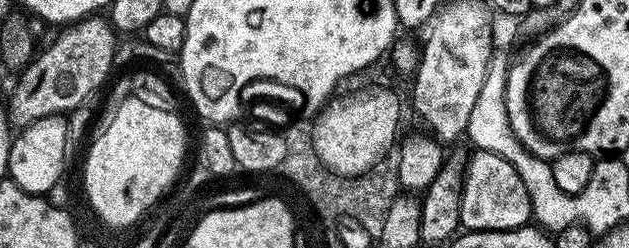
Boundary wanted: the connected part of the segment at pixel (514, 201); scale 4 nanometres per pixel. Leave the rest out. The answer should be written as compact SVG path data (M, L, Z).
M477 151L474 156L468 160L465 171L461 227L465 231L510 231L526 226L533 219L533 210L523 177L519 177L513 166L495 153Z

